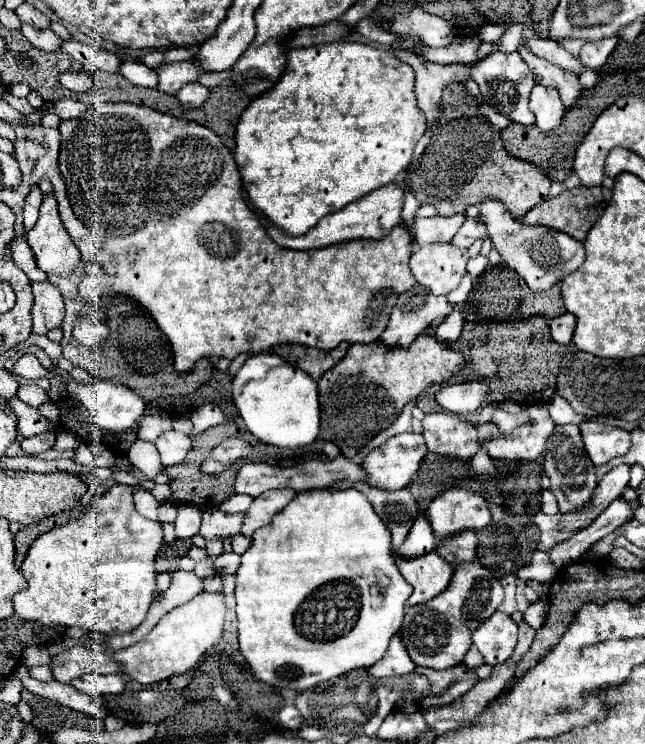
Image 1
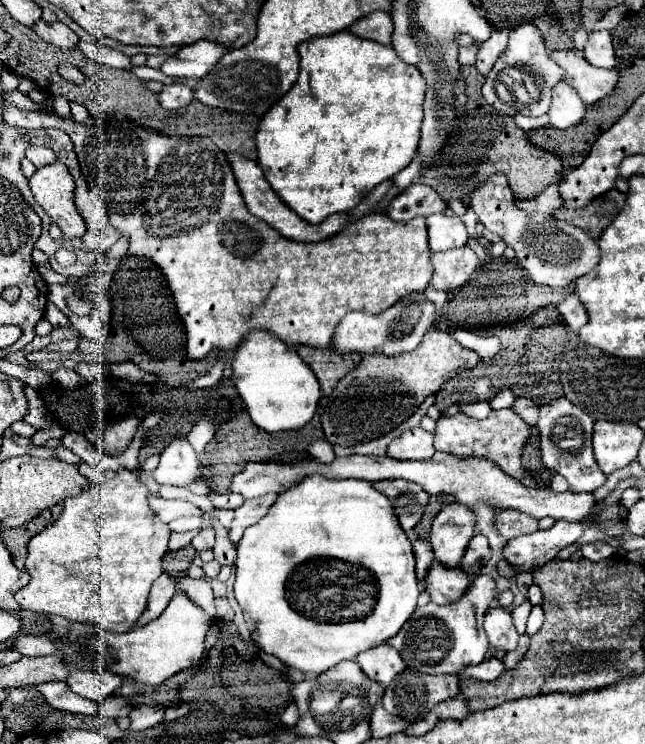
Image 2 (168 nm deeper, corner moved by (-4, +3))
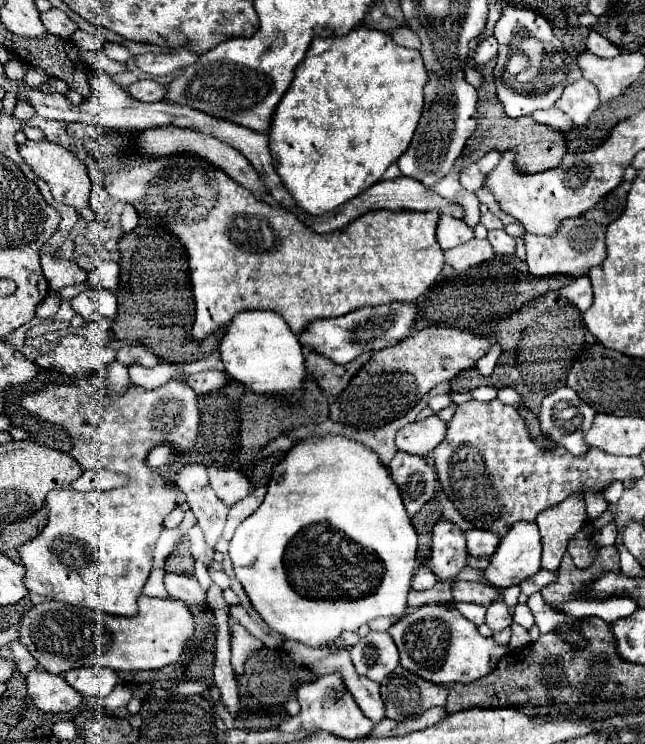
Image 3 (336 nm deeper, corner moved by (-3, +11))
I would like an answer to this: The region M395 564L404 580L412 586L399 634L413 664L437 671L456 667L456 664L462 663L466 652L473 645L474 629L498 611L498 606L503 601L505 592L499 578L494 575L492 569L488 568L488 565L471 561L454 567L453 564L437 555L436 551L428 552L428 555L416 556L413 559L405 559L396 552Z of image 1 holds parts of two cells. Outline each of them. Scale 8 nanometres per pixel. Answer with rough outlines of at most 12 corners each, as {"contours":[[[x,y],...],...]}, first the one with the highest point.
{"contours":[[[436,551],[395,564],[412,586],[408,606],[429,602],[455,569]],[[488,565],[455,567],[440,595],[405,607],[413,664],[462,663],[504,594]]]}

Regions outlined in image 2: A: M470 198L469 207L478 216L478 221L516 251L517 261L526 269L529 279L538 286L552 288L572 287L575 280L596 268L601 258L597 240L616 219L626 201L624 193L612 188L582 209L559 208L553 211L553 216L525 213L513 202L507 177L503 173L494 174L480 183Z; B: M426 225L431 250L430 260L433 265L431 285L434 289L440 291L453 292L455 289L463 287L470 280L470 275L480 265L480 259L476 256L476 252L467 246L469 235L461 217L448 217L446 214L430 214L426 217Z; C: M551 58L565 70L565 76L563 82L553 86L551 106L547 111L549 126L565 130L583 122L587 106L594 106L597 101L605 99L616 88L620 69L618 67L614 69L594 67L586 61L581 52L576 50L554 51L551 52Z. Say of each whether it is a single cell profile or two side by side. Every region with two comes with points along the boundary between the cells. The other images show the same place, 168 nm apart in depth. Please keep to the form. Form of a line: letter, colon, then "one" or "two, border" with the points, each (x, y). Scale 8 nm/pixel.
A: two, border (552, 216), (582, 228), (596, 240)
B: two, border (466, 246), (448, 249), (431, 252)
C: two, border (563, 82), (567, 82), (577, 92), (581, 101), (586, 106)

